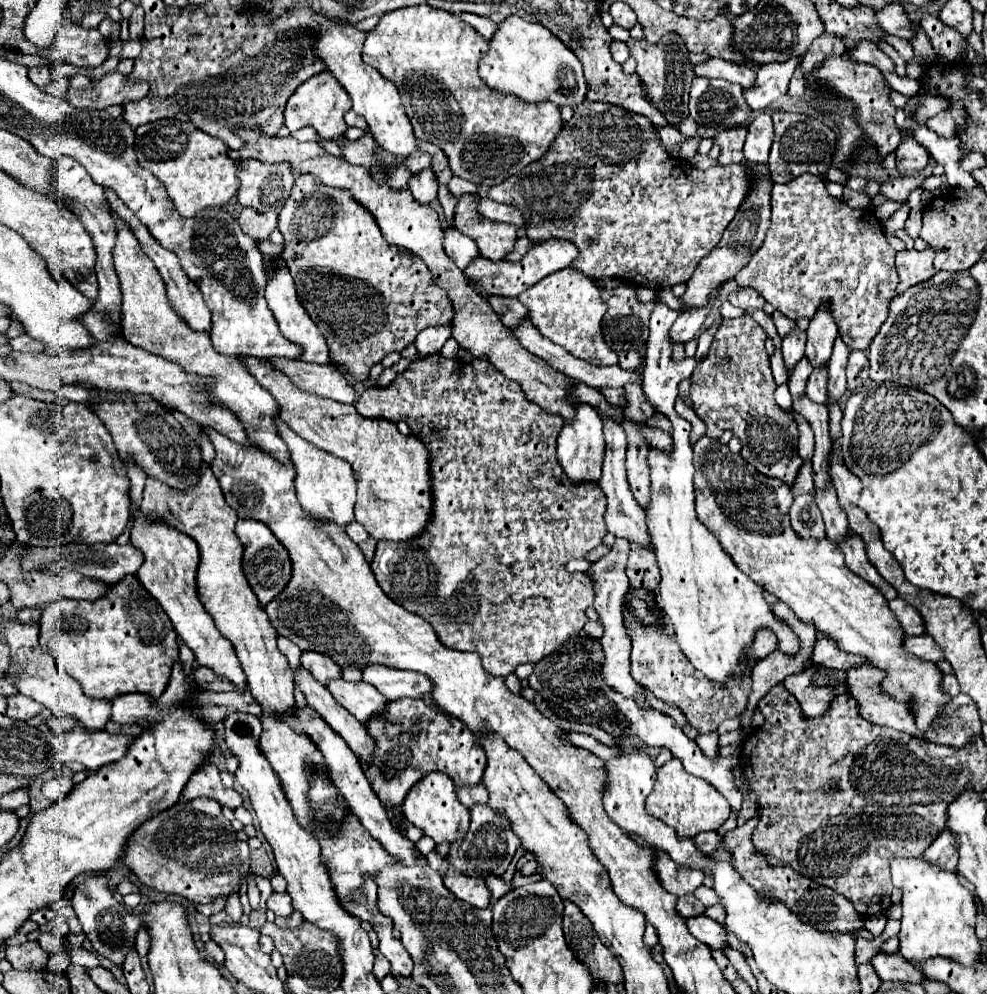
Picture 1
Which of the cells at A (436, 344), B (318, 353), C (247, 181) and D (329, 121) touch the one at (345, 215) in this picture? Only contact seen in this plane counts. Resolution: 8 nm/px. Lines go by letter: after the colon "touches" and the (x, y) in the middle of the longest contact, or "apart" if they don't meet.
A: touches (430, 327)
B: touches (303, 306)
C: touches (288, 196)
D: apart

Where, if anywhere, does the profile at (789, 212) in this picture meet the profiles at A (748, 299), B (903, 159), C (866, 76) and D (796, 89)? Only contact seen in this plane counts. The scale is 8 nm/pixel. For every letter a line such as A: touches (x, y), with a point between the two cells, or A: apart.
A: touches (755, 290)
B: apart
C: apart
D: apart

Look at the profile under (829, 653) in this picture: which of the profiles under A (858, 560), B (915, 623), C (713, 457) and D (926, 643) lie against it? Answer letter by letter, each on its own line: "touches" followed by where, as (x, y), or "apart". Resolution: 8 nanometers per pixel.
A: apart
B: apart
C: touches (844, 650)
D: apart

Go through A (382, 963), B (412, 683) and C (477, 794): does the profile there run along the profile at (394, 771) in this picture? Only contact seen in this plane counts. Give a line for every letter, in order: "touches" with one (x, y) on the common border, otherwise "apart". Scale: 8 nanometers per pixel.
A: apart
B: touches (405, 697)
C: touches (467, 785)

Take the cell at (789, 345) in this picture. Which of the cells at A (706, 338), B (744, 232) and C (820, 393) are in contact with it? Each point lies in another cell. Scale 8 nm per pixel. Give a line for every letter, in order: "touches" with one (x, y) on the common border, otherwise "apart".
A: apart
B: apart
C: apart

